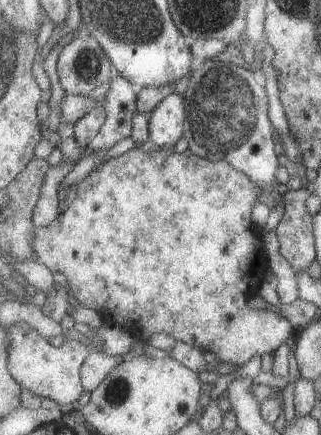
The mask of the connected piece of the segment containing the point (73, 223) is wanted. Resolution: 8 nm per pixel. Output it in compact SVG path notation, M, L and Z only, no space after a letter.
M138 145L134 149L126 151L123 155L117 156L103 164L99 170L84 178L78 185L76 198L68 203L64 213L50 226L37 228L33 238L33 250L38 254L38 260L51 268L56 274L66 276L66 287L69 287L77 303L86 308L91 308L102 314L108 314L114 321L120 316L126 320L138 320L141 338L150 340L152 334L164 332L175 340L190 343L195 347L202 347L204 350L216 355L218 362L229 362L244 366L254 355L261 355L265 352L274 354L284 343L292 342L297 332L293 324L285 317L279 316L270 309L259 311L250 308L248 301L257 294L258 287L263 281L266 271L265 258L263 253L263 230L252 222L252 204L260 202L265 191L262 187L254 184L254 181L241 170L234 168L229 162L207 159L194 154L194 151L187 148L183 153L171 153L168 148L156 149L153 146Z

